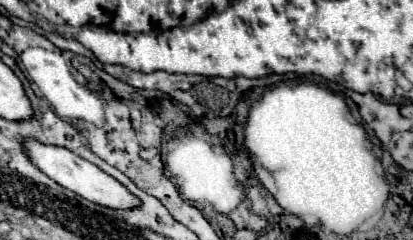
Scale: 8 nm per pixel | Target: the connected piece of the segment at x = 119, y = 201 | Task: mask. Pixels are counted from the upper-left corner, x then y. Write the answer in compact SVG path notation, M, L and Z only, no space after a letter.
M26 140L26 150L30 154L30 160L52 180L56 180L60 186L76 192L78 196L104 206L104 208L112 208L112 210L130 210L130 208L138 208L138 204L142 204L138 200L138 196L134 196L126 186L122 186L116 178L112 178L110 174L102 172L96 164L90 164L88 160L82 160L80 156L76 156L74 152L70 152L68 148L60 148L60 146L44 146L40 142L34 140Z

